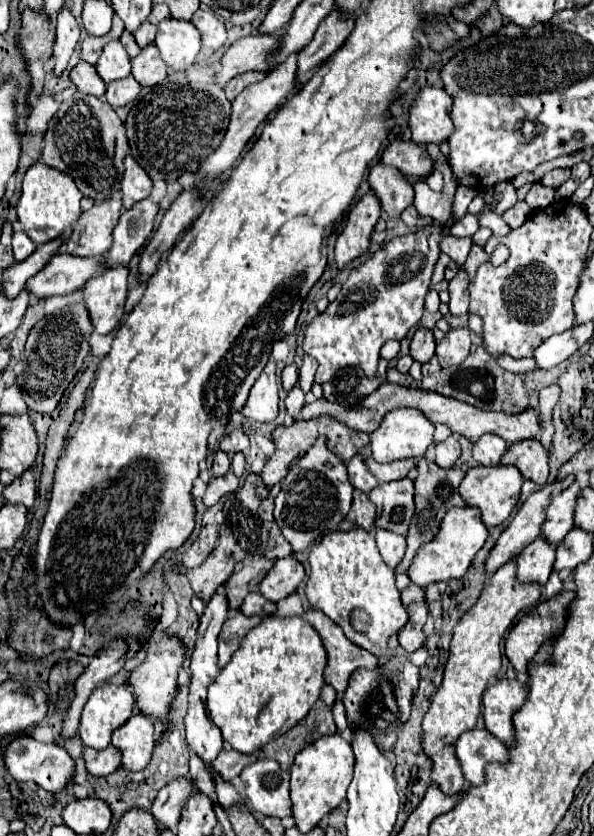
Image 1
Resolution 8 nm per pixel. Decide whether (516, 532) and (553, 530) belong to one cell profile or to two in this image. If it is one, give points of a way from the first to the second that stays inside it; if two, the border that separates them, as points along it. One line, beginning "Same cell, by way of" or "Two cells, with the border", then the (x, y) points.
Two cells, with the border (541, 537), (540, 528), (542, 528), (544, 520), (546, 520), (546, 510), (553, 496), (557, 496), (560, 492), (566, 490), (575, 481)

